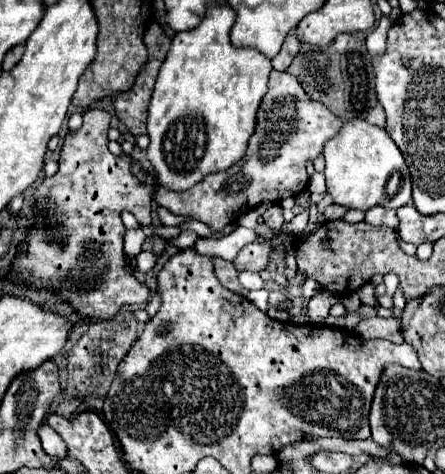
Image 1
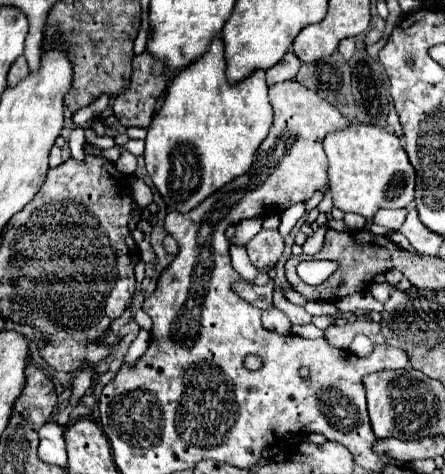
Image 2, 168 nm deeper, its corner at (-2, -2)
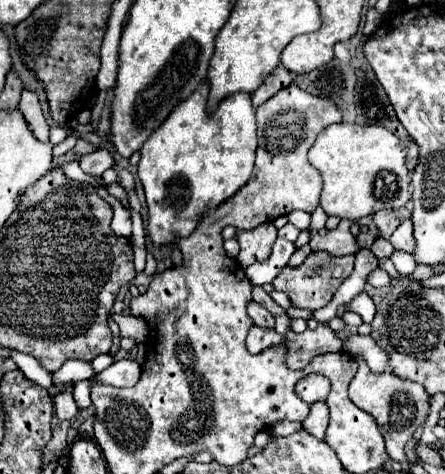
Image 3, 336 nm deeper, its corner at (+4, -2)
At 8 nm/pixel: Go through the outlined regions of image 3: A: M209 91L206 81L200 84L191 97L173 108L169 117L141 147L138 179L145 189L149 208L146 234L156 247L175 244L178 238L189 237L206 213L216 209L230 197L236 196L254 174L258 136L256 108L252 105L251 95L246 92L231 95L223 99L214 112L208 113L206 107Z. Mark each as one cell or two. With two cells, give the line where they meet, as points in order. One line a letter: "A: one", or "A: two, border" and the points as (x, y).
A: one

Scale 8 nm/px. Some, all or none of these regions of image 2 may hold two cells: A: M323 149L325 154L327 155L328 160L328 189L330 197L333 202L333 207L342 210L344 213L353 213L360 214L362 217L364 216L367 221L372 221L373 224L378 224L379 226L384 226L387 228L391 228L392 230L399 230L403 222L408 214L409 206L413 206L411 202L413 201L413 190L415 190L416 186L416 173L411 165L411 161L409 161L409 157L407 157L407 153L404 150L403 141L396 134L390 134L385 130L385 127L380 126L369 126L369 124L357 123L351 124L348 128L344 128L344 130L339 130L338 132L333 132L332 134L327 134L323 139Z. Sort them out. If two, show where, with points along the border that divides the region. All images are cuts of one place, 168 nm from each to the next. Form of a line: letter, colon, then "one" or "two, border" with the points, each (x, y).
A: two, border (407, 208), (382, 208), (372, 217), (372, 220)

